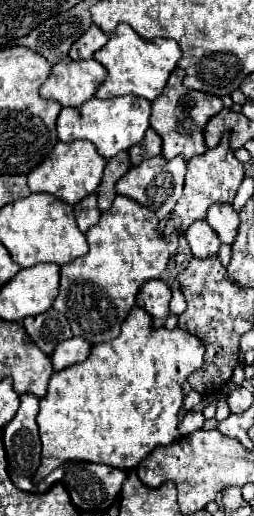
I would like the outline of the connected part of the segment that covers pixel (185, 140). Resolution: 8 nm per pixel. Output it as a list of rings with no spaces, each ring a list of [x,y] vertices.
[[[175,68],[167,80],[167,86],[163,88],[163,92],[151,102],[151,106],[153,106],[151,128],[163,138],[163,156],[165,158],[175,158],[181,154],[189,160],[207,150],[207,146],[203,142],[203,126],[207,124],[207,120],[211,116],[215,116],[223,110],[223,102],[219,96],[187,90],[183,86],[183,78],[185,78],[185,70]]]

